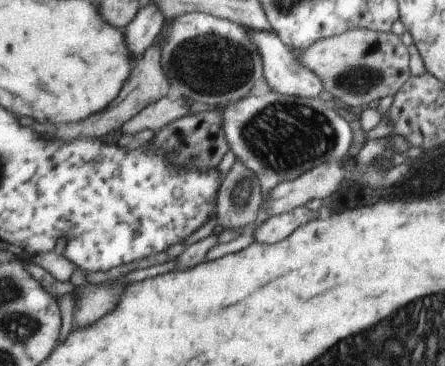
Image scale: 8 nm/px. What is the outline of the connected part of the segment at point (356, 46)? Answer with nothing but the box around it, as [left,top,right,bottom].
[295,28,414,108]

